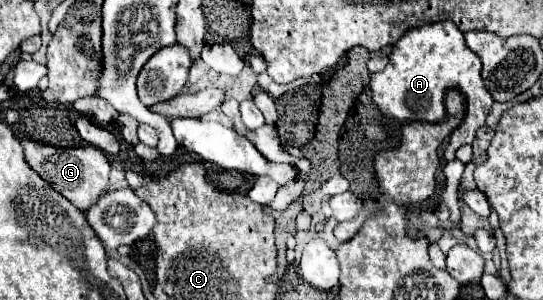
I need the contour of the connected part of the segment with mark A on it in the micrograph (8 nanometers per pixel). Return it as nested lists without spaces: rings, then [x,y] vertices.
[[[436,22],[436,24],[424,24],[420,28],[412,28],[408,30],[392,48],[390,52],[390,62],[382,72],[374,72],[370,74],[370,90],[372,90],[372,100],[374,104],[380,108],[380,112],[386,118],[396,118],[402,122],[410,122],[410,120],[426,120],[426,122],[442,122],[444,120],[444,96],[446,90],[450,88],[460,88],[462,94],[466,96],[466,111],[463,122],[457,127],[449,138],[448,145],[444,151],[444,157],[448,162],[454,160],[454,152],[464,146],[464,144],[472,144],[476,132],[484,126],[488,110],[492,106],[492,98],[488,94],[488,90],[484,88],[484,82],[481,77],[482,63],[480,58],[466,46],[464,42],[464,34],[458,30],[458,26],[454,22]]]

